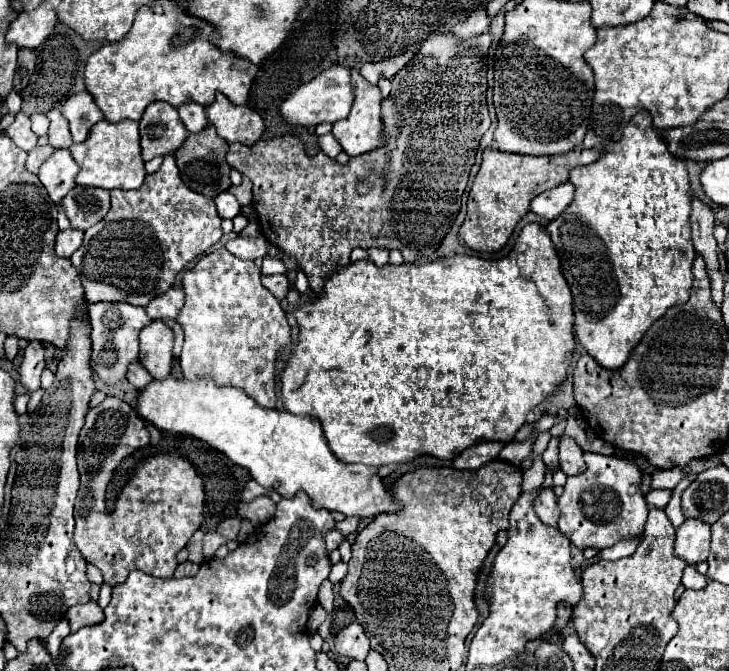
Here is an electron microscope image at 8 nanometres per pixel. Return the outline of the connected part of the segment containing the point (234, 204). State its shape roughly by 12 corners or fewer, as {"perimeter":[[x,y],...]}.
{"perimeter":[[231,192],[215,196],[219,218],[235,218],[241,212]]}

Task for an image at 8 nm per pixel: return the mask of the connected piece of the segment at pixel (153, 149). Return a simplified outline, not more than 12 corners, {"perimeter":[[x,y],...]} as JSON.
{"perimeter":[[151,102],[139,120],[143,160],[187,138],[177,110]]}

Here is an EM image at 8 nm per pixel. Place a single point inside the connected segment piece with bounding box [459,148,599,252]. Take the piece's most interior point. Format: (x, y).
(505, 184)

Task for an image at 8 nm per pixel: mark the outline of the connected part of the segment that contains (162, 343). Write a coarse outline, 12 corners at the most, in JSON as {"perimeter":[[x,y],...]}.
{"perimeter":[[163,320],[141,330],[139,364],[165,380],[173,362],[173,330]]}

